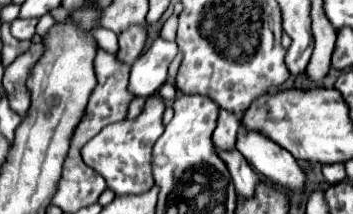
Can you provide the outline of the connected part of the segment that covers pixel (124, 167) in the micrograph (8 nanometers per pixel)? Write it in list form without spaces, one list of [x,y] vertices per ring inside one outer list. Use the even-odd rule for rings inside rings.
[[[152,95],[146,101],[146,107],[140,117],[136,119],[126,119],[122,123],[112,123],[104,127],[96,137],[92,137],[84,147],[82,147],[82,157],[84,163],[92,169],[96,169],[108,183],[108,187],[116,195],[128,195],[128,193],[146,193],[152,185],[152,145],[156,139],[162,135],[164,125],[162,125],[162,113],[164,113],[164,103],[160,97]]]

